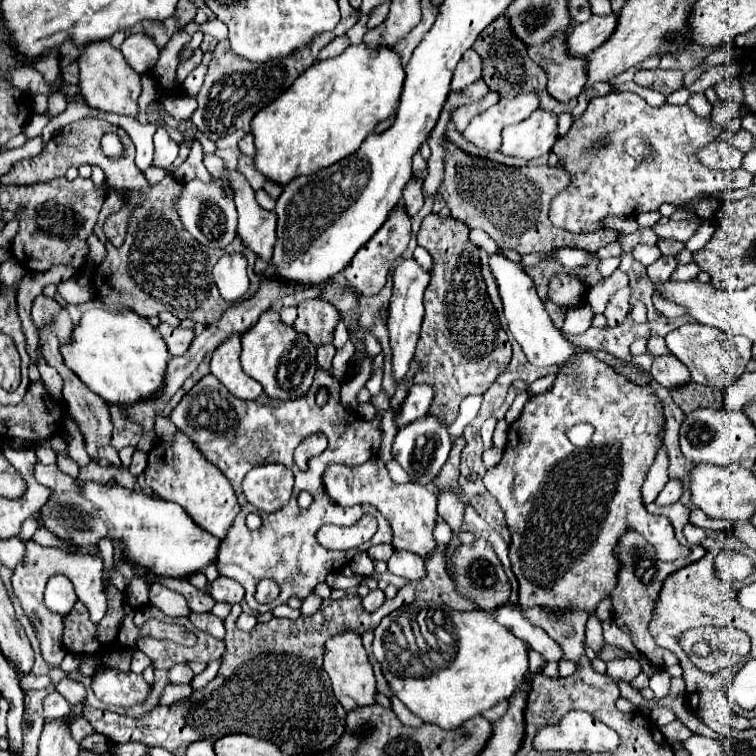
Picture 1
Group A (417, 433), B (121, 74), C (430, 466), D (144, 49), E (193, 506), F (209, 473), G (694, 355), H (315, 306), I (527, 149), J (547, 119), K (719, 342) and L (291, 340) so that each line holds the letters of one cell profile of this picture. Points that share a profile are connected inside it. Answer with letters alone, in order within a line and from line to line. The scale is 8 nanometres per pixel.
A C
B
D
E F
G K
H
I J
L

